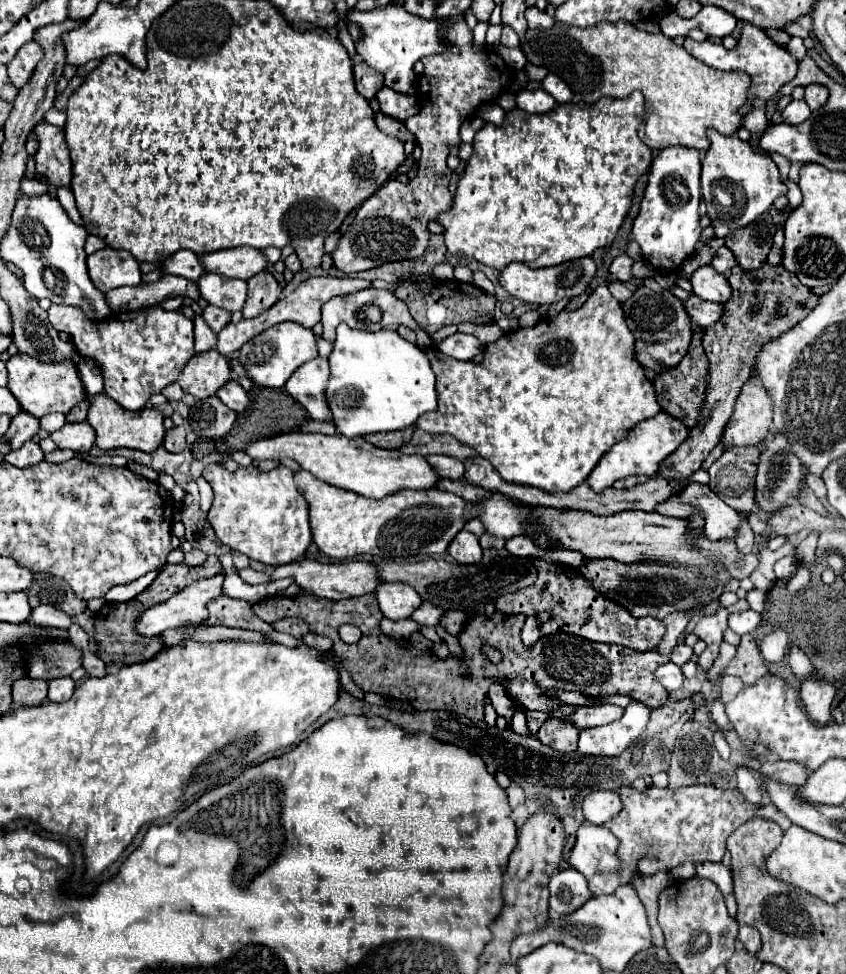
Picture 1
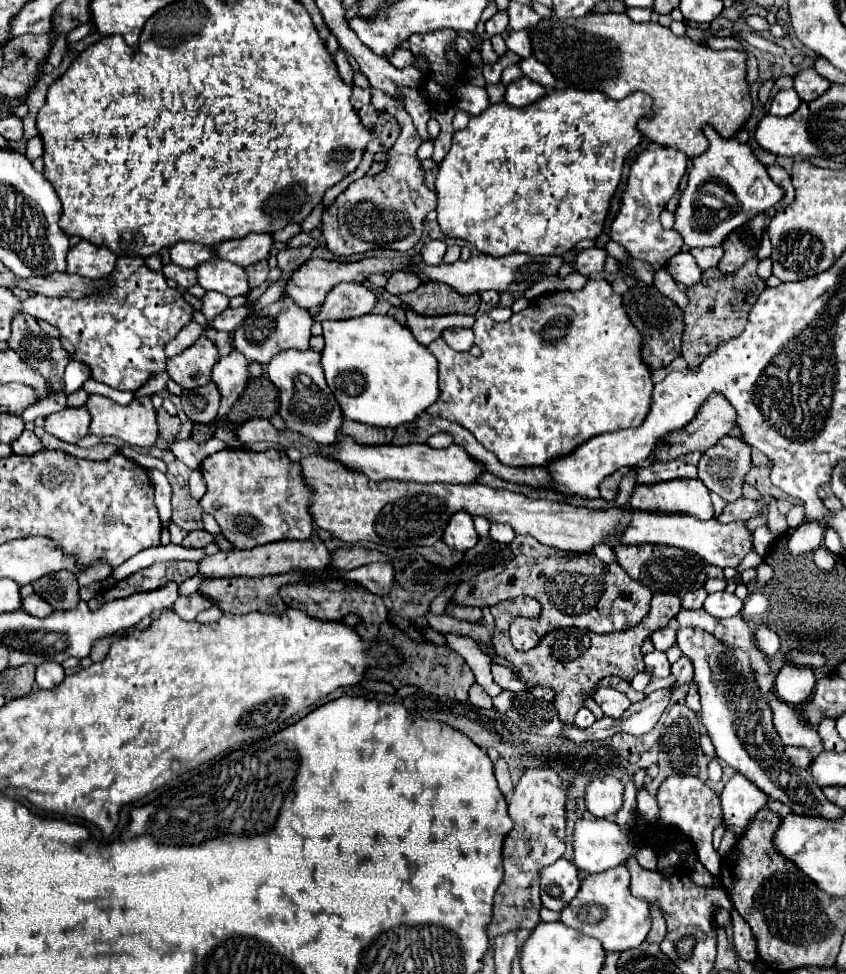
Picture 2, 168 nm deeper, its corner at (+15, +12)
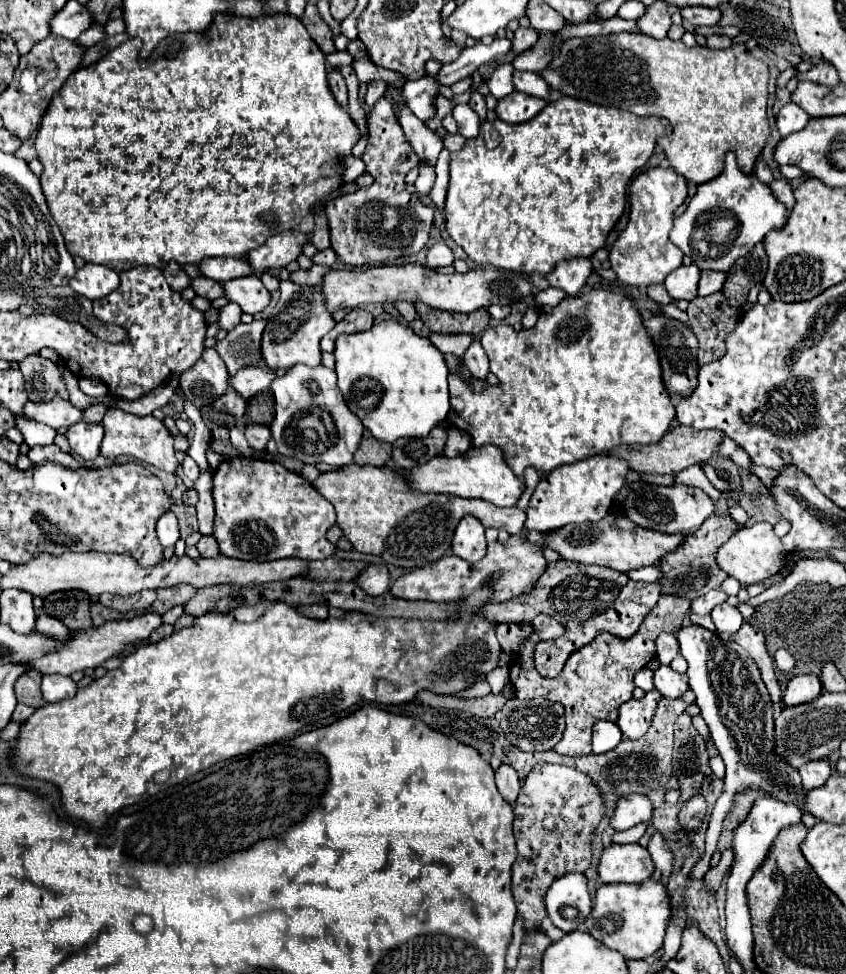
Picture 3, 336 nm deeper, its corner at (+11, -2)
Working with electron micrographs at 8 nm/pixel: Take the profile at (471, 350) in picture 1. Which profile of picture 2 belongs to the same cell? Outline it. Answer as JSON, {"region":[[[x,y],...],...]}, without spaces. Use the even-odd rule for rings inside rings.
{"region":[[[459,327],[445,329],[441,337],[455,351],[469,351],[471,345],[473,345],[473,331],[471,329],[459,329]]]}

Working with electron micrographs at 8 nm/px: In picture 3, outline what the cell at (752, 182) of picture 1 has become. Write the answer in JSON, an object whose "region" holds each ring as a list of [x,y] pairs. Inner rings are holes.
{"region":[[[729,153],[727,159],[725,159],[725,171],[723,171],[717,179],[713,179],[711,183],[703,183],[703,185],[699,185],[699,187],[697,187],[697,193],[695,193],[695,197],[689,201],[687,209],[685,209],[679,217],[675,217],[675,225],[673,225],[673,229],[671,229],[671,241],[673,241],[673,243],[675,243],[687,257],[691,257],[691,261],[693,261],[699,269],[711,269],[711,271],[723,271],[723,273],[727,273],[727,271],[731,269],[731,265],[733,265],[739,257],[745,257],[745,255],[747,255],[759,241],[763,241],[763,237],[765,237],[769,231],[777,231],[777,229],[781,229],[785,223],[787,223],[787,209],[785,209],[785,205],[779,203],[779,201],[775,199],[775,195],[771,193],[771,189],[769,189],[767,185],[763,185],[755,175],[745,175],[745,173],[737,167],[735,155]]]}

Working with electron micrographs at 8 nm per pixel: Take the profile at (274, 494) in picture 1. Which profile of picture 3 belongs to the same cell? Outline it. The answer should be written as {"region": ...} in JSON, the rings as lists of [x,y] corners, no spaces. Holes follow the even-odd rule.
{"region":[[[235,457],[225,459],[213,479],[215,525],[213,535],[225,557],[249,561],[275,559],[327,559],[335,545],[327,539],[327,529],[335,525],[335,507],[317,493],[301,475],[287,471],[281,463]]]}

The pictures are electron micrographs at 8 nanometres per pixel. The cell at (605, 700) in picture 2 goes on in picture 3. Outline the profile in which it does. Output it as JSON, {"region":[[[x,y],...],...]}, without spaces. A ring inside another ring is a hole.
{"region":[[[653,689],[645,693],[643,699],[631,699],[621,705],[617,725],[621,727],[627,739],[641,739],[647,733],[659,701],[661,701],[661,693]]]}

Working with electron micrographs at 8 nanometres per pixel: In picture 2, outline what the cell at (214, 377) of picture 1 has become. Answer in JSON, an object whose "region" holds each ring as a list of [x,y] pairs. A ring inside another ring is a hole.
{"region":[[[205,335],[183,353],[167,359],[167,375],[183,389],[195,389],[209,383],[209,373],[219,361],[217,347]]]}

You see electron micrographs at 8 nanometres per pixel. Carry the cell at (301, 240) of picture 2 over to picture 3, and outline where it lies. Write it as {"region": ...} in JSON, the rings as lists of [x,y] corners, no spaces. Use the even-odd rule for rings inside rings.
{"region":[[[327,247],[327,249],[319,251],[319,253],[313,257],[313,261],[315,261],[315,263],[321,263],[321,265],[333,267],[333,265],[337,263],[337,255],[335,255],[335,251],[333,251],[331,247]]]}

